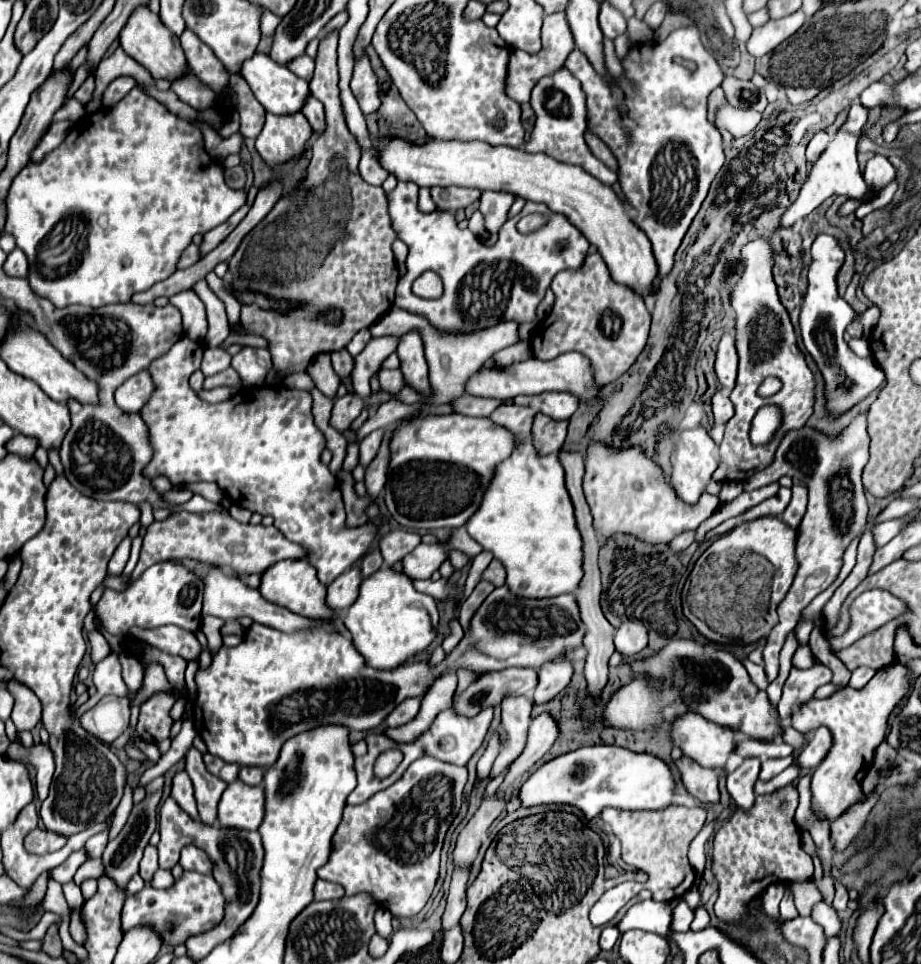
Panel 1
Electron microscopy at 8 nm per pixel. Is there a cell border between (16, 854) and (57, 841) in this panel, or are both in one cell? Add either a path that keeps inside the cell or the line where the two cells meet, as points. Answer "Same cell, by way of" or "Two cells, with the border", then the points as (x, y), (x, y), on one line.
Two cells, with the border (37, 827), (34, 827), (34, 830), (31, 830), (24, 839), (25, 850), (31, 854), (46, 855), (57, 852), (65, 846), (68, 838)

